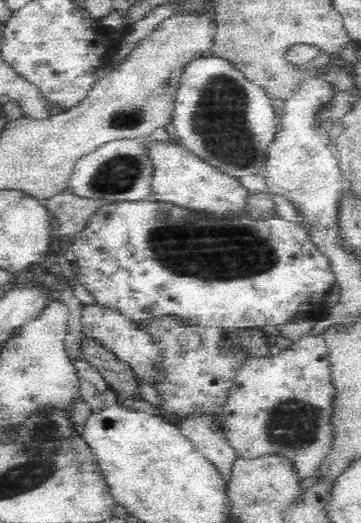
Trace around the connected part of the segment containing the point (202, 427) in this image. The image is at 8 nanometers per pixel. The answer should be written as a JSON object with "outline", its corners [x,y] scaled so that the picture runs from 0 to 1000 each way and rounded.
{"outline":[[[537,795],[504,816],[504,828],[537,849],[537,855],[579,878],[609,901],[620,916],[637,912],[637,893],[659,866],[643,855],[629,834],[582,818],[571,795]]]}

